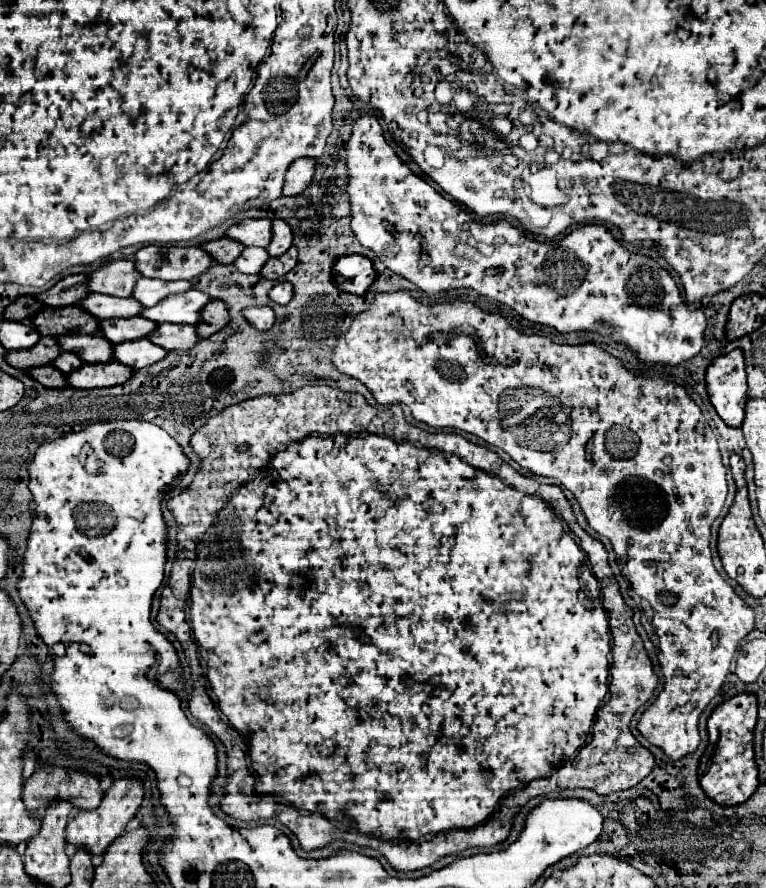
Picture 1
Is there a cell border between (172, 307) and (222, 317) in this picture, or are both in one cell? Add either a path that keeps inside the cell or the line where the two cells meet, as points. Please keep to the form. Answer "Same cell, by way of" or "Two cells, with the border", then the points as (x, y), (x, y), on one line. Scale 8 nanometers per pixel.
Two cells, with the border (196, 326), (196, 323), (199, 323), (200, 320), (200, 311), (203, 310), (204, 305), (211, 300)

